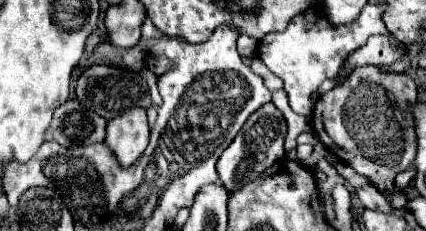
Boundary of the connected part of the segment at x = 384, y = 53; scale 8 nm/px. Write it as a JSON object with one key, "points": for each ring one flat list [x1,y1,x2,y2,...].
{"points":[[373,36,367,40,365,46,355,50,353,54,349,54,349,58,345,60,345,66,343,66,345,72,337,76,337,84,343,84,353,68,367,66,367,64,389,66,389,64,397,62,403,54,405,54,405,50,395,50,387,36]]}

